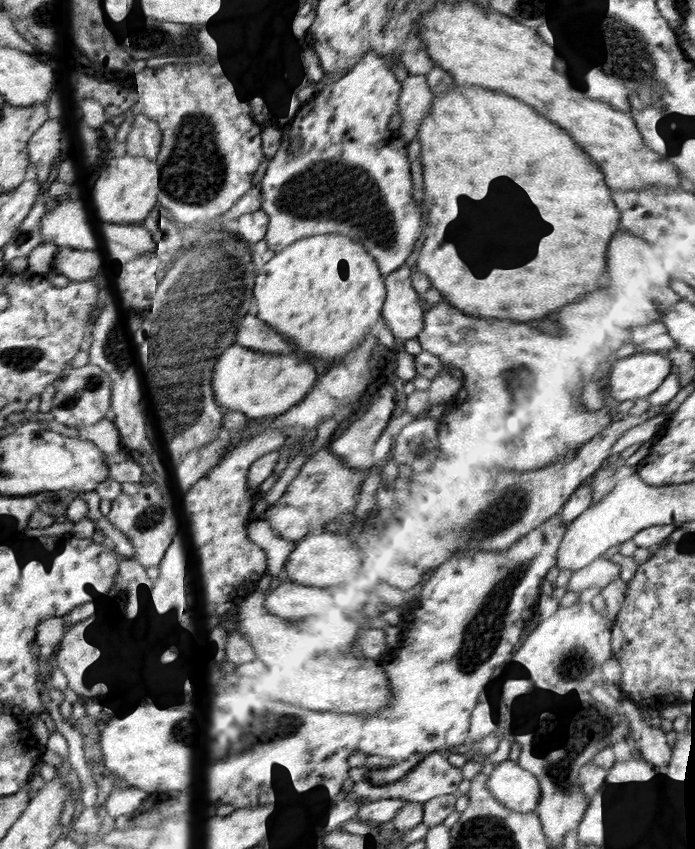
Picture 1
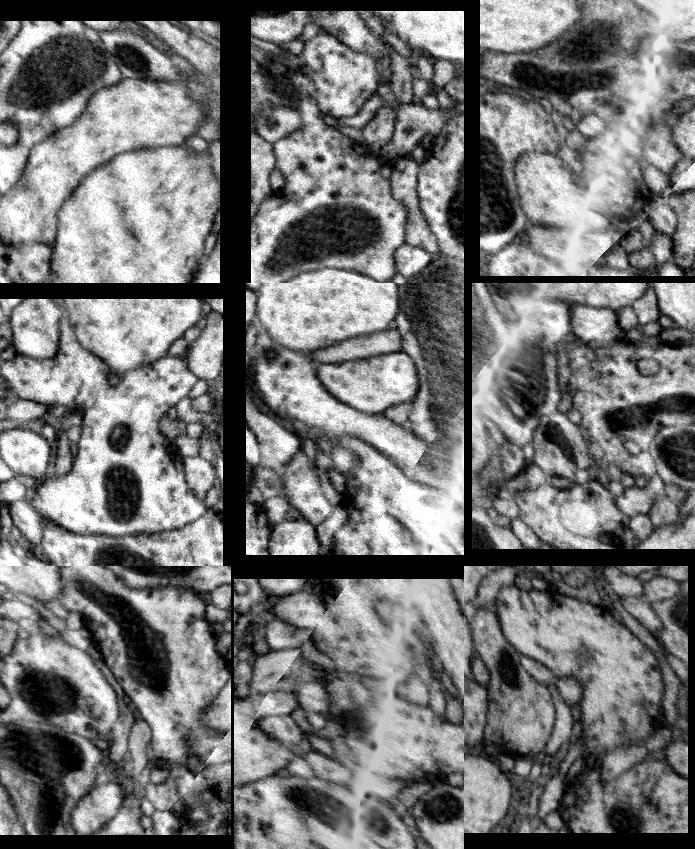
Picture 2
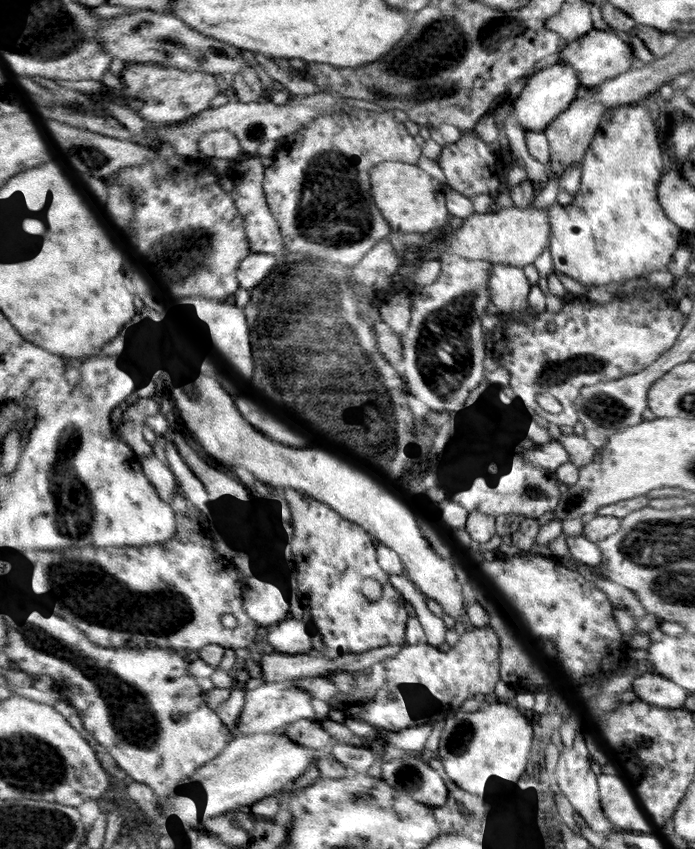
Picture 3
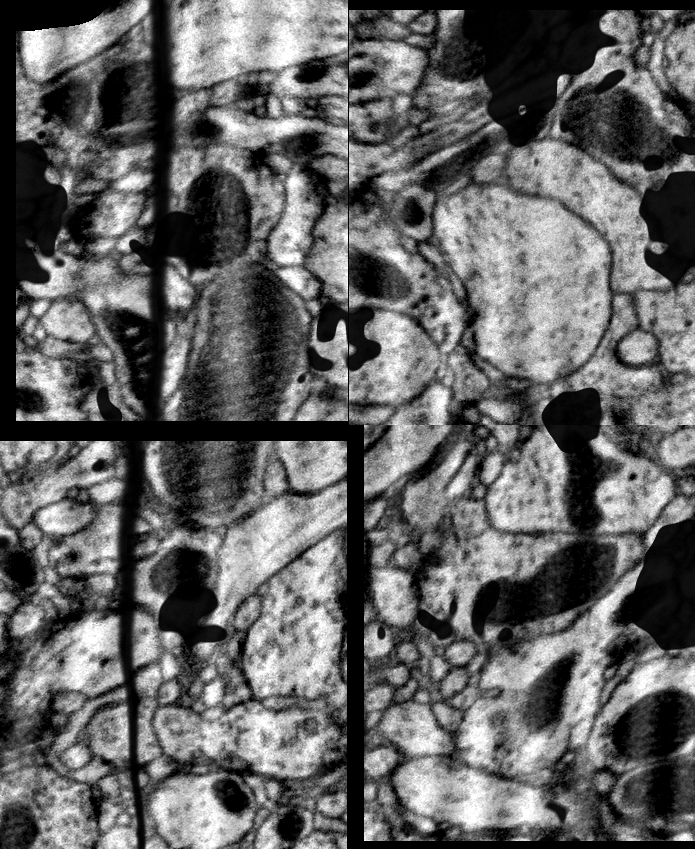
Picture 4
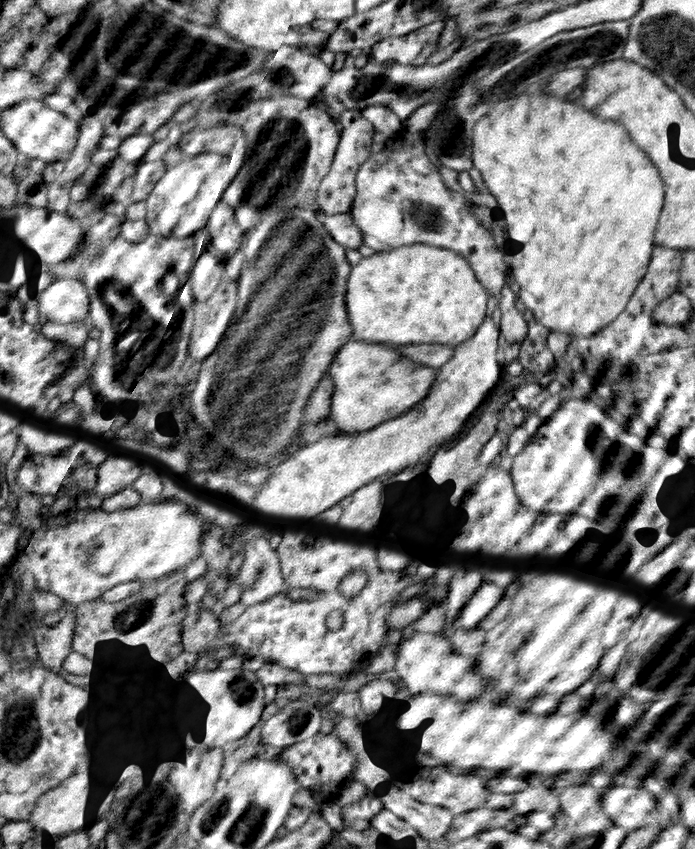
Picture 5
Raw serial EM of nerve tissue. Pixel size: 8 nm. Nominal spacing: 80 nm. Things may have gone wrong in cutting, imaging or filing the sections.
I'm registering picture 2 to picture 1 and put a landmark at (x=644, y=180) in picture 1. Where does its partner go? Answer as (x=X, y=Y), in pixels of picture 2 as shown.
(x=25, y=222)

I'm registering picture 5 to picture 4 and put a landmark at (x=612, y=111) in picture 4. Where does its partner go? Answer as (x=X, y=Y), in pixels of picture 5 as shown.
(x=690, y=44)

